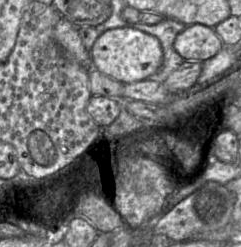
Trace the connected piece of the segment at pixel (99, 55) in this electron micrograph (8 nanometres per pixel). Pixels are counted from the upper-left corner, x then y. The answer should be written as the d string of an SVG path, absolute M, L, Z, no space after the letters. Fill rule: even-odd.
M129 27L109 29L101 33L90 50L90 56L95 69L123 84L153 76L163 60L161 44L155 36Z

